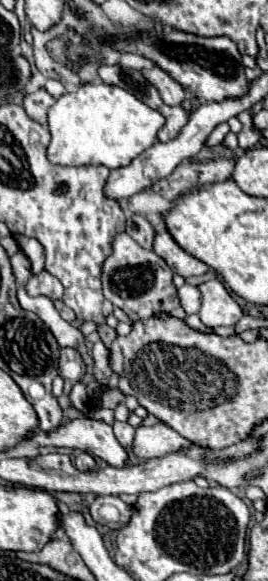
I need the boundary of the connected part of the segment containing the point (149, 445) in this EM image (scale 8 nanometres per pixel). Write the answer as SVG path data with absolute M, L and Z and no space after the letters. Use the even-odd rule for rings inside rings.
M157 423L153 427L139 427L135 431L135 443L131 451L139 459L147 461L155 457L165 457L169 453L177 453L181 449L189 449L193 445L195 445L193 441L185 439L165 423Z

